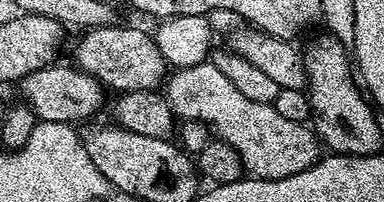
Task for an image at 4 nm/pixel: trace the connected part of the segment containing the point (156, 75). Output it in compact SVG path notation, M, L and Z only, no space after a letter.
M90 28L77 44L76 67L91 74L106 89L114 93L160 89L167 76L167 65L159 54L159 46L152 35L141 28Z

